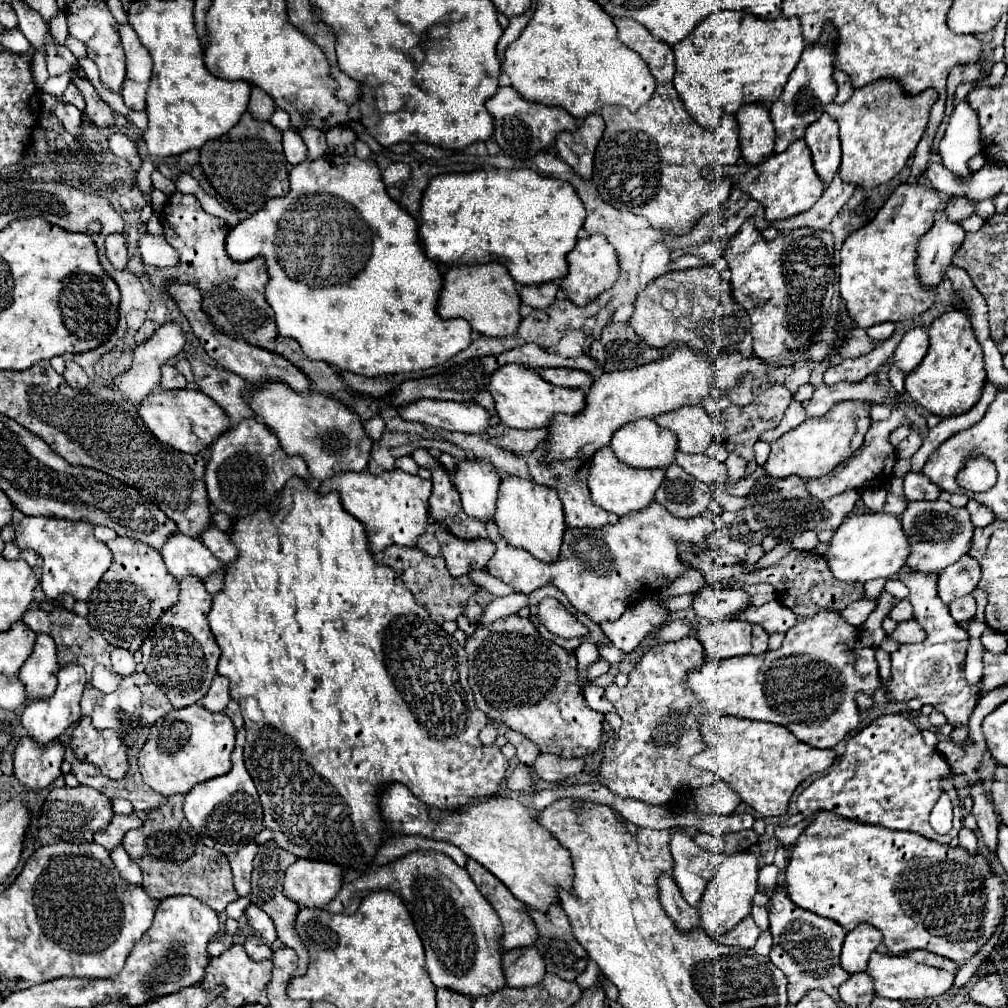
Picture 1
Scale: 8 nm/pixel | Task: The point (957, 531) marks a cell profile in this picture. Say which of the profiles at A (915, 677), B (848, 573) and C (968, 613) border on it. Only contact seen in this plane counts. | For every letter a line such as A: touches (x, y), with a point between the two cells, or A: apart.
A: touches (921, 571)
B: touches (907, 539)
C: apart

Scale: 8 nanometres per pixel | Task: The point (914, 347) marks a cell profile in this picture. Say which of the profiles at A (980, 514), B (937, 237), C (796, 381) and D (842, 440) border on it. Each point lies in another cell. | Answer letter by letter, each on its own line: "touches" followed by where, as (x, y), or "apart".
A: apart
B: apart
C: apart
D: apart

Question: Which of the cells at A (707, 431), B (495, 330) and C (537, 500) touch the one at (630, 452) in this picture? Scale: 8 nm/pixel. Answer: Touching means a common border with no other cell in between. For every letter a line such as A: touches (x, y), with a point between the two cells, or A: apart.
A: touches (668, 429)
B: apart
C: apart

